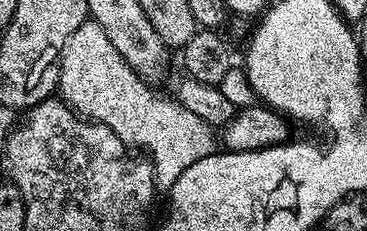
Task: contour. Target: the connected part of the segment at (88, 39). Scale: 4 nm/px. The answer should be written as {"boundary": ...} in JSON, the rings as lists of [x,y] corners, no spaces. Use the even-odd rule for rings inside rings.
{"boundary":[[[89,21],[78,25],[78,29],[70,33],[60,54],[58,91],[64,102],[77,115],[109,127],[125,147],[149,151],[144,153],[151,156],[157,188],[171,189],[174,181],[178,181],[178,177],[182,177],[182,173],[186,173],[194,161],[217,154],[218,135],[212,124],[204,123],[198,113],[190,113],[190,109],[186,109],[175,98],[167,99],[152,87],[155,86],[143,79],[124,60],[122,53],[114,49],[102,25]]]}

